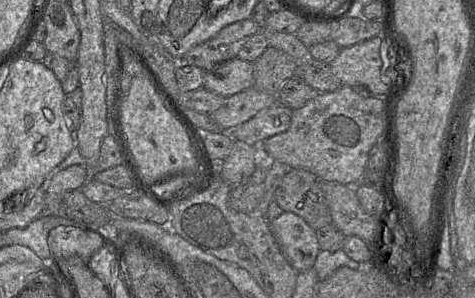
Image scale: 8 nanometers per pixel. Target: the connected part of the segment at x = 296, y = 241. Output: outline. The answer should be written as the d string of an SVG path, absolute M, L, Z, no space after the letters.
M283 211L269 226L282 254L297 272L313 267L320 248L315 230L302 217Z

